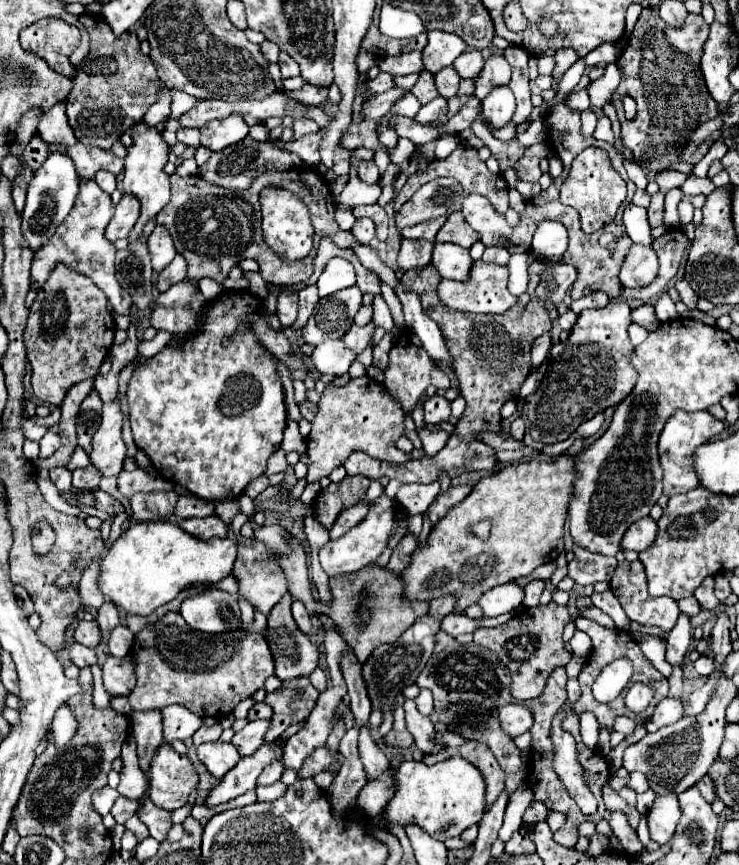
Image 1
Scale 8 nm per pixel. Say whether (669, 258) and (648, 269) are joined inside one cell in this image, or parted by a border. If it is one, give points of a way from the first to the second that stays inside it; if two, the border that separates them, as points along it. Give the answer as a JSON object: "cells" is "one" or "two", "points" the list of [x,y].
{"cells":"two","points":[[623,286],[632,289],[639,289],[650,286],[650,283],[654,282],[654,279],[658,276],[659,259],[654,249],[652,249],[652,246]]}

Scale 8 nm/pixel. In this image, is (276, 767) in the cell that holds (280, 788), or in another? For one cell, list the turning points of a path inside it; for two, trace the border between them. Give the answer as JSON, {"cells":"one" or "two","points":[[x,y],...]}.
{"cells":"two","points":[[256,787],[268,787],[268,785],[273,785],[274,783],[276,783],[276,781],[280,780]]}

